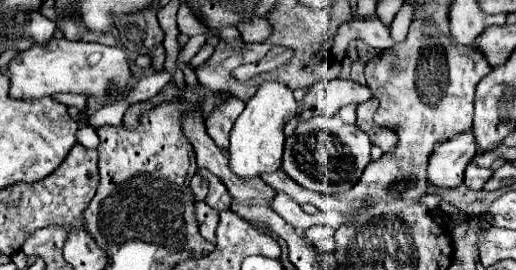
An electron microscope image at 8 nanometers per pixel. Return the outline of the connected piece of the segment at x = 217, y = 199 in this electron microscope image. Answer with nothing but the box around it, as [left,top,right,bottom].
[197,168,231,210]

